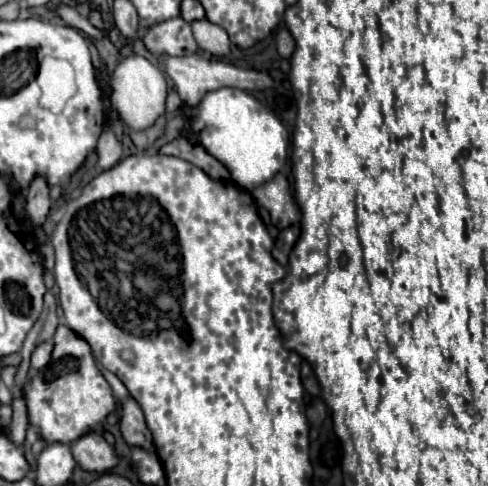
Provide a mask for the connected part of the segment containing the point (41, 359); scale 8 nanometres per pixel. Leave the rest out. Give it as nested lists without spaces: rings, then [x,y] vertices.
[[[50,341],[40,343],[32,353],[32,367],[42,369],[44,365],[48,365],[48,361],[52,357],[52,349],[54,349],[54,343],[50,343]]]

